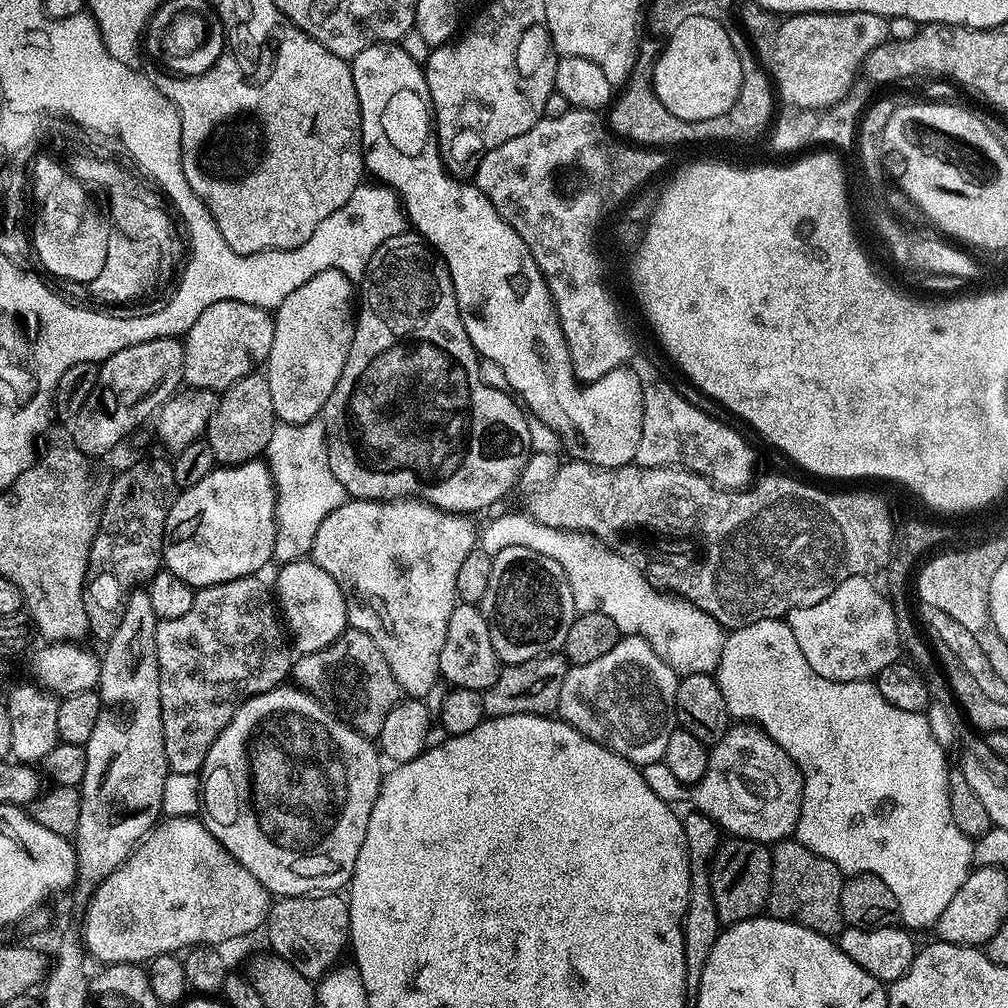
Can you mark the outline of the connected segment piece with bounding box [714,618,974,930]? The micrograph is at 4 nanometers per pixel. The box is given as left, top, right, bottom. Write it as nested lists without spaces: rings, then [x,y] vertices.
[[[787,619],[763,620],[754,622],[750,626],[729,631],[724,638],[724,649],[720,660],[716,664],[714,673],[716,684],[720,687],[722,698],[728,707],[728,715],[733,721],[740,722],[747,718],[761,732],[769,736],[788,757],[796,763],[796,769],[804,779],[802,790],[802,806],[800,817],[796,823],[795,839],[806,846],[815,856],[826,858],[838,866],[845,877],[850,876],[877,876],[890,886],[894,898],[898,898],[898,920],[903,927],[909,930],[916,928],[931,929],[942,918],[942,910],[950,903],[950,898],[958,894],[962,882],[966,882],[969,872],[974,867],[972,858],[973,837],[962,834],[958,826],[954,826],[954,818],[950,814],[950,798],[948,797],[948,773],[950,765],[944,761],[945,749],[934,738],[928,725],[929,717],[919,712],[898,710],[898,706],[890,706],[886,698],[877,690],[872,680],[855,680],[854,682],[834,682],[830,678],[822,678],[822,674],[814,674],[810,670],[810,662],[798,650],[798,641],[794,639],[794,630],[790,630]]]

